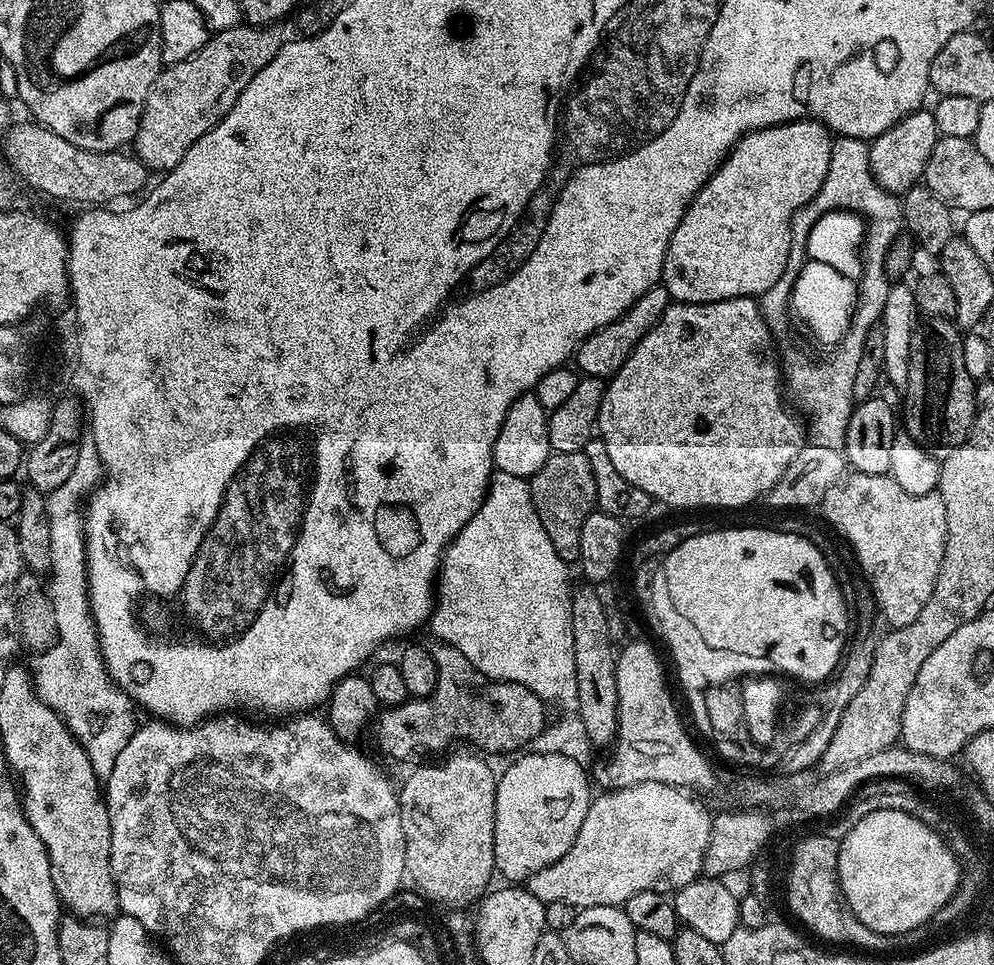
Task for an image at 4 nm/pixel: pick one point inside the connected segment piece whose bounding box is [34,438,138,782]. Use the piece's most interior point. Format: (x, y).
(101, 717)

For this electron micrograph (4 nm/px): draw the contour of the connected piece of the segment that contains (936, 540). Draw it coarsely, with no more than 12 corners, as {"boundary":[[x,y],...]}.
{"boundary":[[857,472],[825,494],[894,629],[934,594],[948,527],[939,491]]}

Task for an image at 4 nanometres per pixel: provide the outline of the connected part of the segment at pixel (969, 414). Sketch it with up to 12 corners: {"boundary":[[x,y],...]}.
{"boundary":[[961,329],[912,334],[902,428],[927,450],[968,439],[978,384]]}

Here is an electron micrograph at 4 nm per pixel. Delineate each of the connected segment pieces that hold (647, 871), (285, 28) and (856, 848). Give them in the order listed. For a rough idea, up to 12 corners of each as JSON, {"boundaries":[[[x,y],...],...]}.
{"boundaries":[[[662,782],[601,791],[570,850],[526,881],[544,905],[676,893],[714,817]],[[288,22],[215,33],[167,65],[135,155],[160,174],[293,39]],[[873,807],[836,878],[867,928],[901,936],[955,894],[960,862],[930,826]]]}

